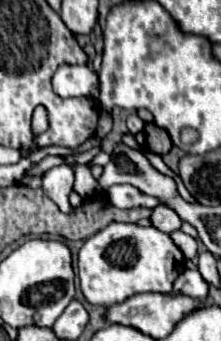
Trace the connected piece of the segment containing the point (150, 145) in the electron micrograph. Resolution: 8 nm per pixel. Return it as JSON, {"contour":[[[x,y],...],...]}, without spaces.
{"contour":[[[148,123],[148,125],[144,127],[142,137],[144,137],[144,145],[146,145],[146,149],[152,151],[152,153],[164,155],[164,153],[168,153],[170,147],[172,147],[170,135],[168,135],[164,129],[156,127],[154,123]]]}

